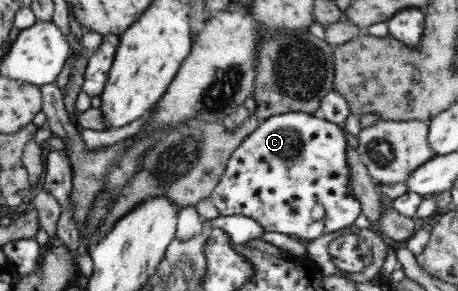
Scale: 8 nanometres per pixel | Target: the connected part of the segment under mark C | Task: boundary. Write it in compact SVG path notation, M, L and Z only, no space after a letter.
M287 112L259 121L233 150L226 167L208 196L221 216L241 215L252 218L267 232L281 232L295 239L308 241L341 230L360 213L360 204L352 193L342 127L303 112Z

